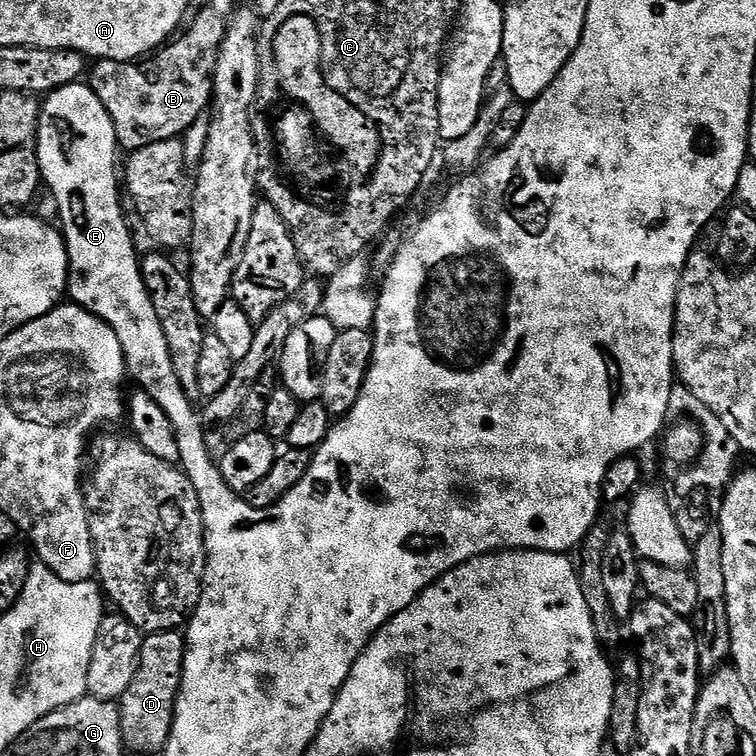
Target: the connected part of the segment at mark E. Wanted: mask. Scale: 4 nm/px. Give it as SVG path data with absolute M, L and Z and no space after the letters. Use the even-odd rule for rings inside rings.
M87 83L67 84L43 97L40 110L40 125L36 131L37 152L40 155L40 175L47 191L56 199L56 207L64 212L62 233L68 245L68 287L67 295L71 303L84 307L84 300L96 300L96 296L128 296L128 288L104 288L104 284L128 284L128 264L120 252L138 250L132 232L128 228L126 209L120 205L122 188L116 185L116 131L114 122L100 101L100 93L95 87L87 88Z

